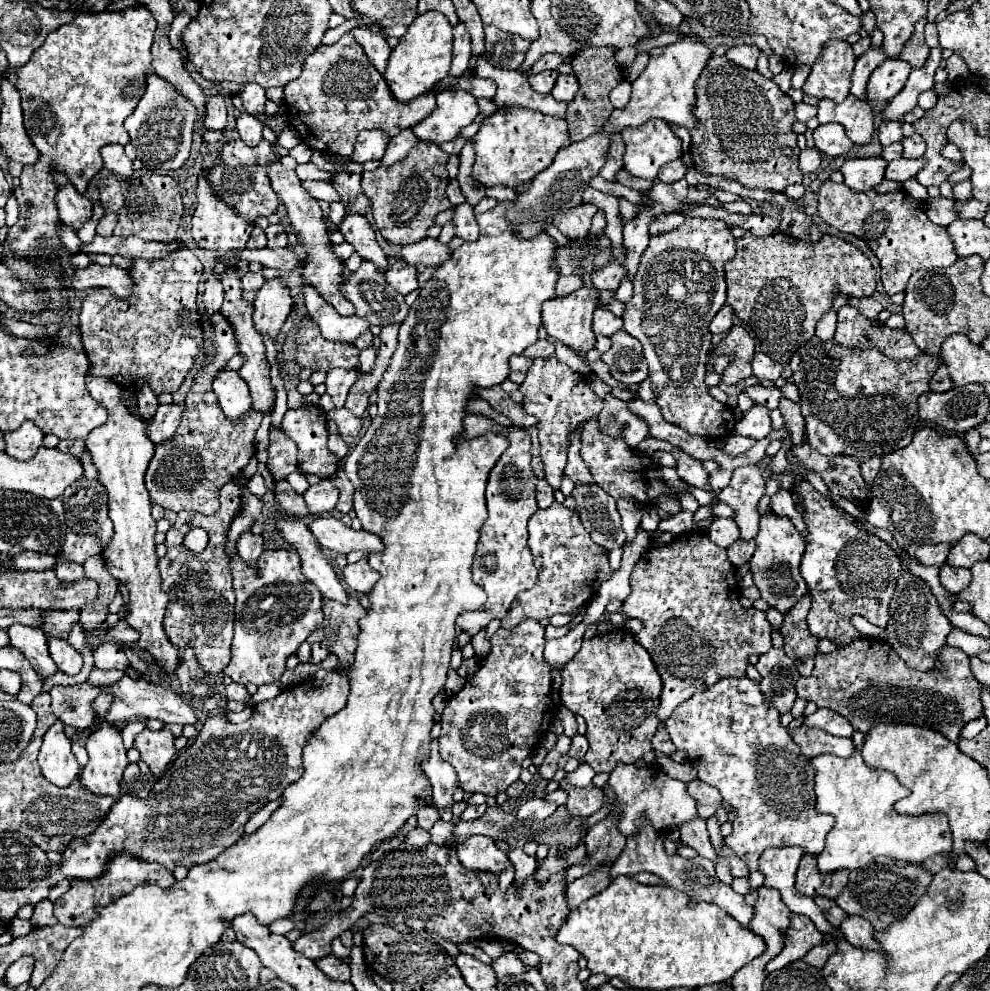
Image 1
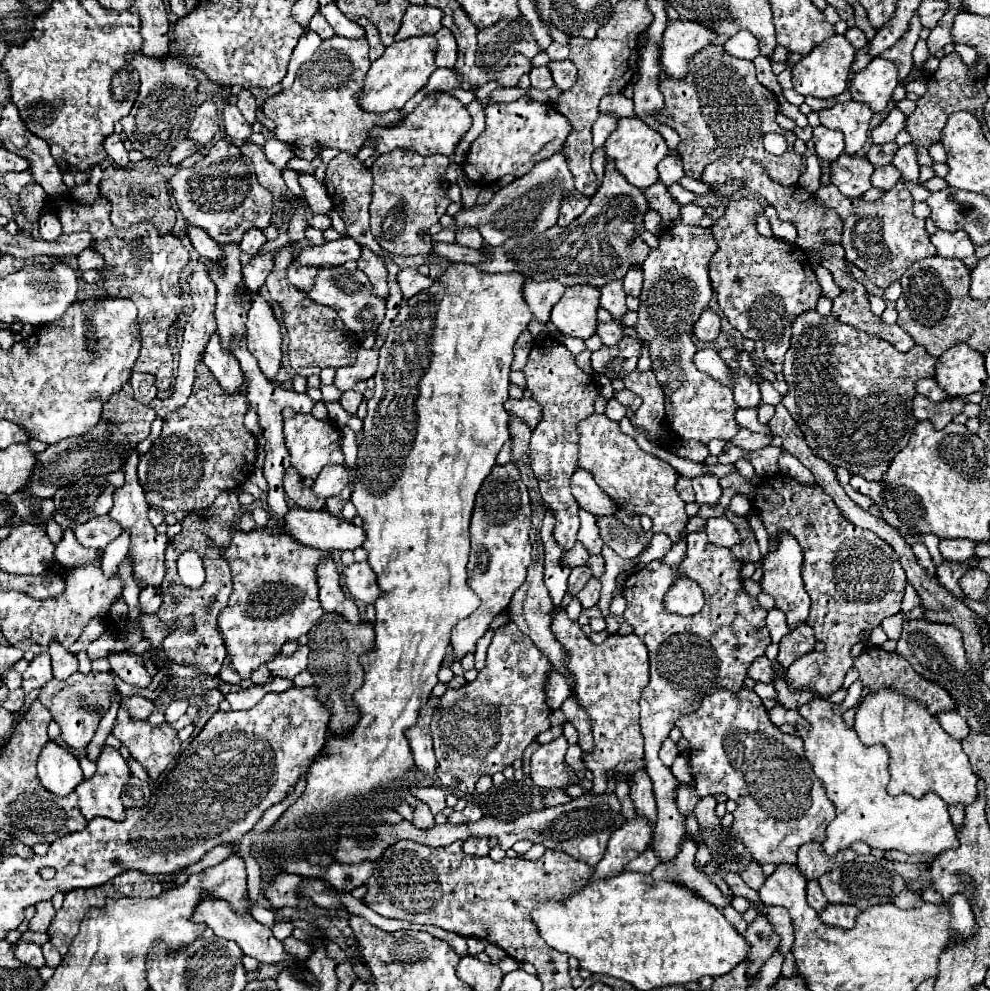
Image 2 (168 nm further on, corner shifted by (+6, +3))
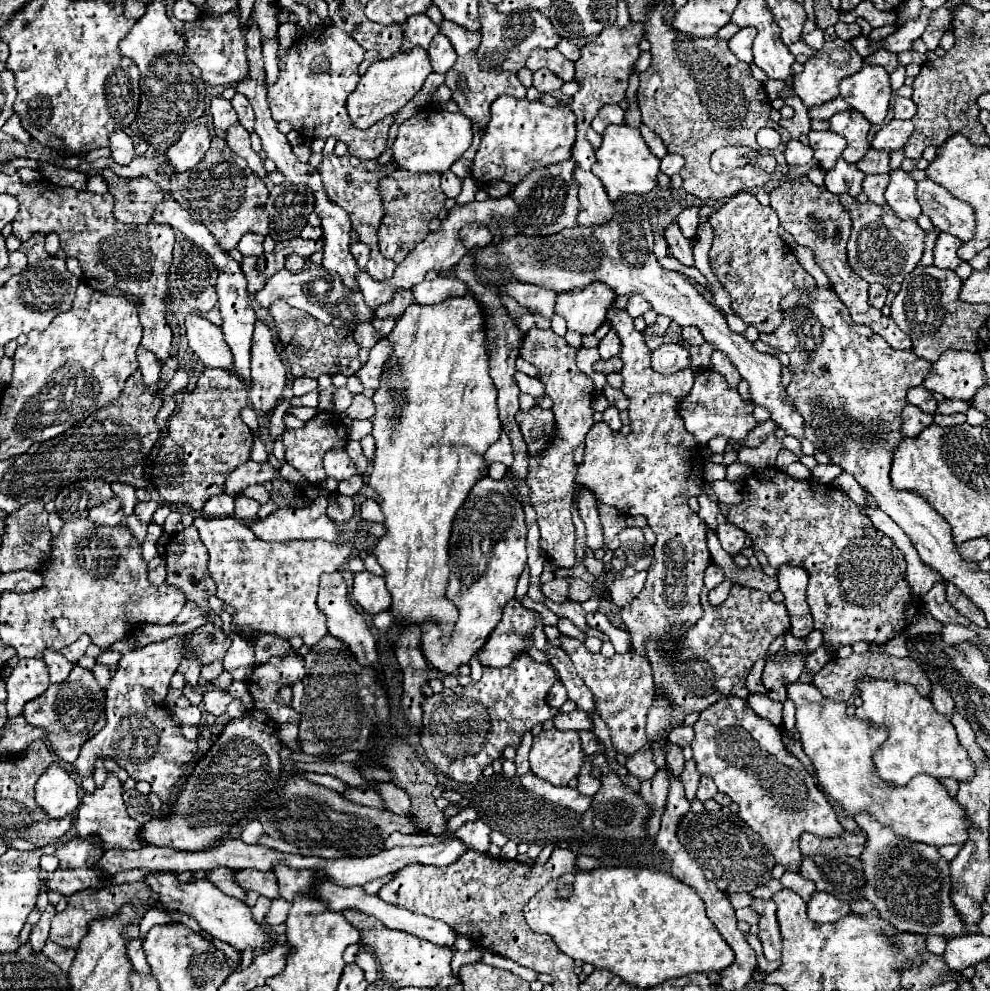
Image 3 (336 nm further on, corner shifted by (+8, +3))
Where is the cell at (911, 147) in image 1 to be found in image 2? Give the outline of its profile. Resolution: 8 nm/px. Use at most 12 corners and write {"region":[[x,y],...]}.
{"region":[[915,145],[901,147],[893,167],[907,183],[919,185]]}

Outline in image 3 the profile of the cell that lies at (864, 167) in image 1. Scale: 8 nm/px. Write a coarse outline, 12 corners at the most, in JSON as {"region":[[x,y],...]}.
{"region":[[837,159],[825,175],[835,195],[857,197],[865,173],[855,163]]}

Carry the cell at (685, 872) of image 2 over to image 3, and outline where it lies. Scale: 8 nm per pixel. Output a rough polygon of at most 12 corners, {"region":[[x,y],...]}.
{"region":[[747,893],[727,895],[735,909],[749,907],[751,895]]}

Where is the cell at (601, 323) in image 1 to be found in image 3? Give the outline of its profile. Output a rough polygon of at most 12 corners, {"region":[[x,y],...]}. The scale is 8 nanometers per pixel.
{"region":[[615,329],[599,341],[601,359],[619,355],[621,341]]}

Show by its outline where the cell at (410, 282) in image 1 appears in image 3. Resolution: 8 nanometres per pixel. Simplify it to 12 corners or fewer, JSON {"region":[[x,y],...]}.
{"region":[[435,277],[411,289],[417,303],[433,305],[465,295],[457,277]]}

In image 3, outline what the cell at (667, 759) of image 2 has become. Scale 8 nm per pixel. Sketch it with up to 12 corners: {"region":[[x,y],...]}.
{"region":[[677,745],[667,749],[667,765],[675,777],[683,771],[681,749]]}

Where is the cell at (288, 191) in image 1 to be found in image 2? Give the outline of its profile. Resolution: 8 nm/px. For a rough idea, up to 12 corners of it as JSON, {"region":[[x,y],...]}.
{"region":[[251,141],[241,153],[253,161],[257,179],[273,195],[287,191],[281,171]]}

